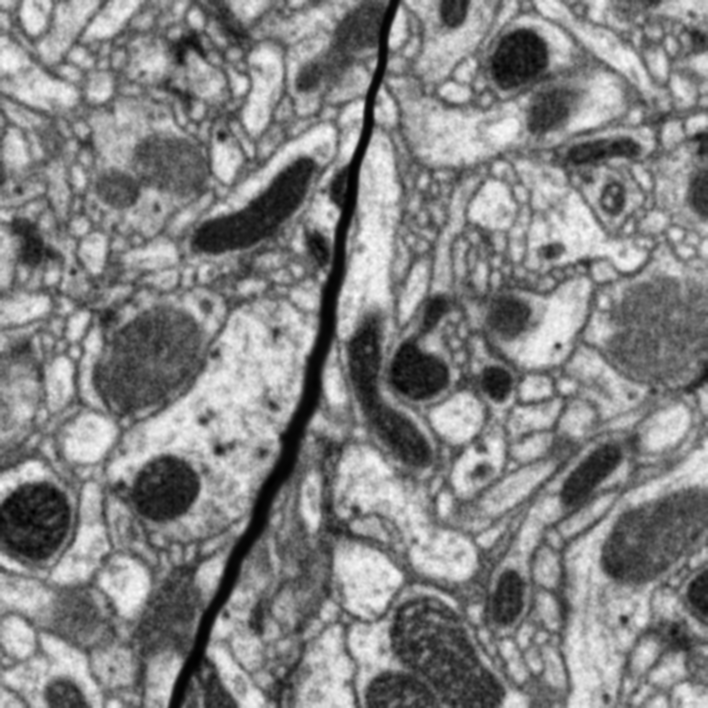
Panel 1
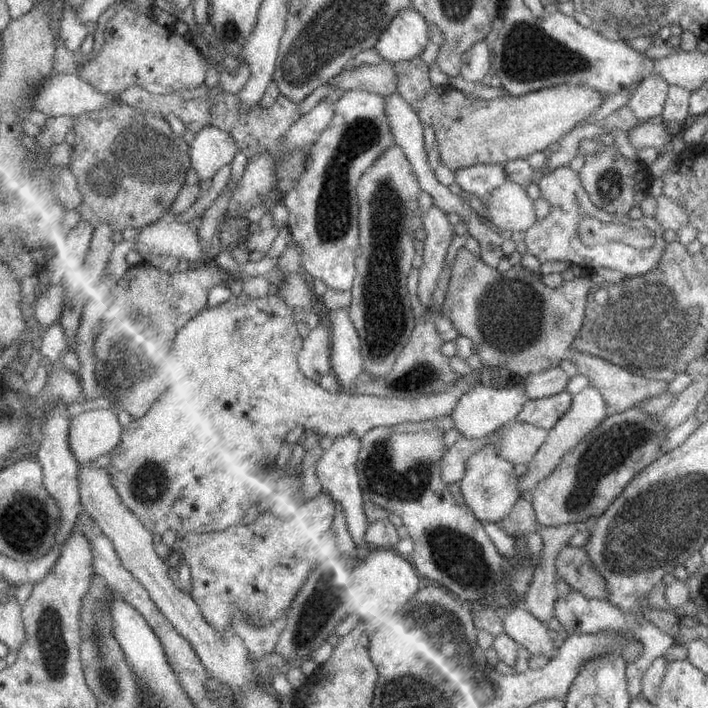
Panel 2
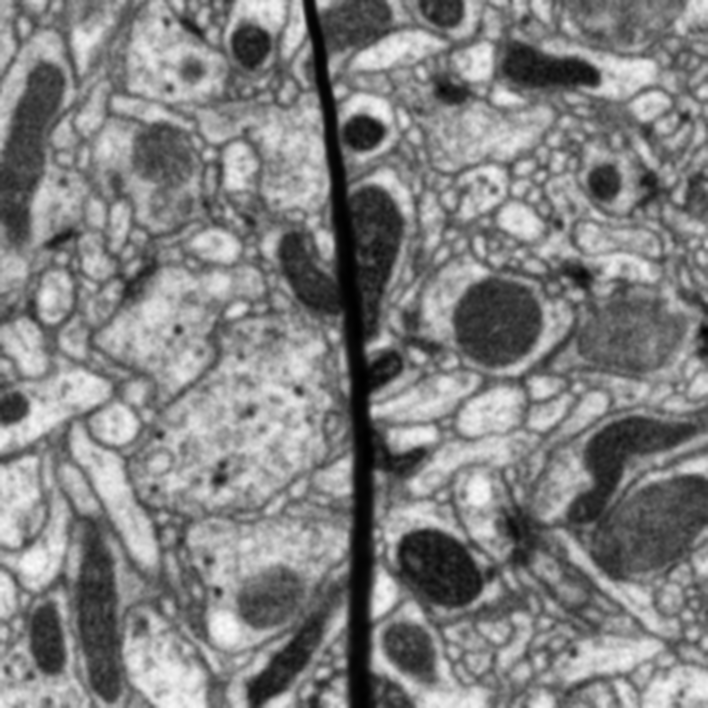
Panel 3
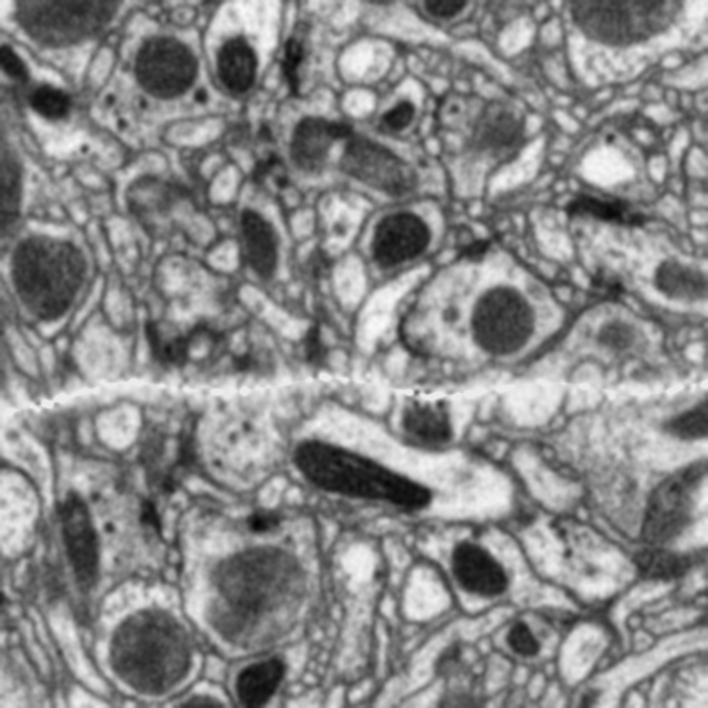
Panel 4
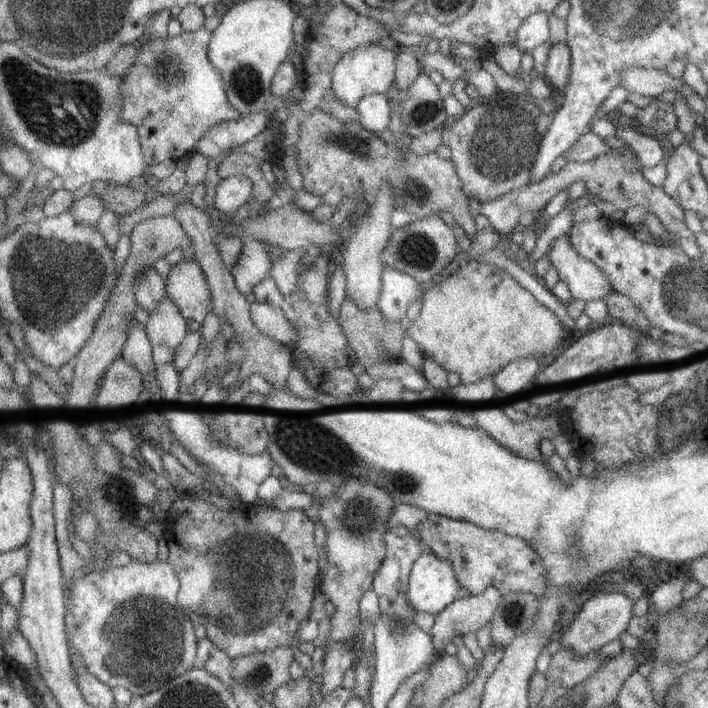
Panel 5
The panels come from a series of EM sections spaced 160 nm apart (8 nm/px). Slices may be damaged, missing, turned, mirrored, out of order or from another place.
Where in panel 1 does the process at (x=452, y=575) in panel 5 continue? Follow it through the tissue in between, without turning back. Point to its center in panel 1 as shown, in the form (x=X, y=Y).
(x=365, y=578)

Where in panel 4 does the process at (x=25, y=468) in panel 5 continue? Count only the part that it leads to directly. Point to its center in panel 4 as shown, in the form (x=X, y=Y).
(x=14, y=529)

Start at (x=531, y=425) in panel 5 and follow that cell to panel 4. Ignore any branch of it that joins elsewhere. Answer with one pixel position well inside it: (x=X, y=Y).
(x=559, y=495)

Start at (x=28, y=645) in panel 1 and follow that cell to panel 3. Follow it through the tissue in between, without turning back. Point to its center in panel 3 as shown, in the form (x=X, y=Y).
(x=2, y=592)

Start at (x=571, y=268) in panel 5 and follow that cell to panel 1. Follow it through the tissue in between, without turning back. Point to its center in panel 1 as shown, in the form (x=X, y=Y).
(x=494, y=210)

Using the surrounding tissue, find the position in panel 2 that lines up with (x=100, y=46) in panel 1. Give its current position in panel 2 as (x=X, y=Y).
(x=87, y=38)

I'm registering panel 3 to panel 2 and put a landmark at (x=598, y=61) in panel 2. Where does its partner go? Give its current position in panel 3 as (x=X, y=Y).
(x=595, y=67)

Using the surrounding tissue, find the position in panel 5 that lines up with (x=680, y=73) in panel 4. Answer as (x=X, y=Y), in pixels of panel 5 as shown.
(x=686, y=79)

